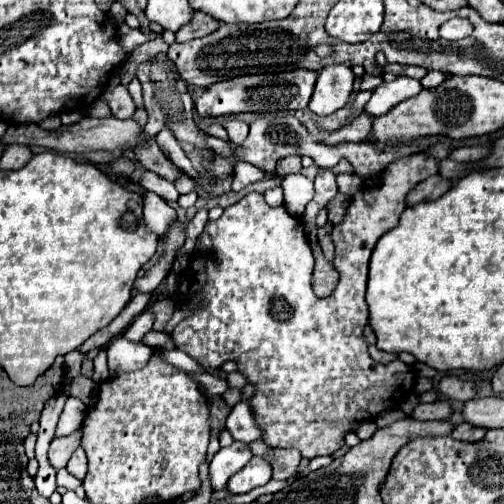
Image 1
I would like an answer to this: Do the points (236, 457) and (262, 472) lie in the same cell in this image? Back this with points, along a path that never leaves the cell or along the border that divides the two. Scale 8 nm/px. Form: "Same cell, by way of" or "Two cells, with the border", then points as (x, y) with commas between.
Two cells, with the border (226, 488), (228, 479), (234, 473), (243, 469), (253, 456)

